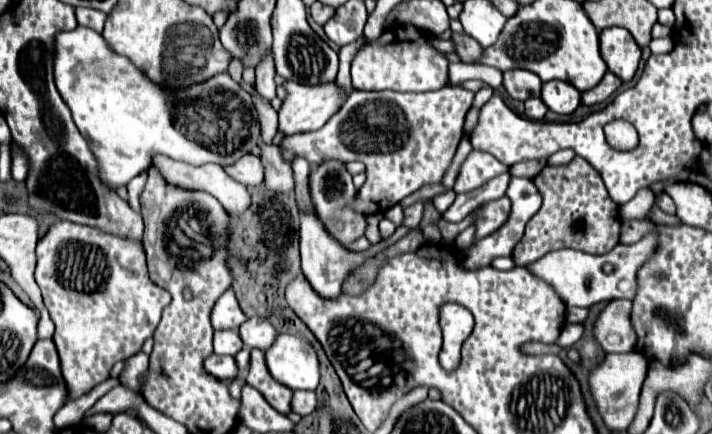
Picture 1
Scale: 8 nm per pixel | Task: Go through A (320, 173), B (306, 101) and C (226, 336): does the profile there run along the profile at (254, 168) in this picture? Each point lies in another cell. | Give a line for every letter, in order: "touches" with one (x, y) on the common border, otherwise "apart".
A: apart
B: apart
C: apart

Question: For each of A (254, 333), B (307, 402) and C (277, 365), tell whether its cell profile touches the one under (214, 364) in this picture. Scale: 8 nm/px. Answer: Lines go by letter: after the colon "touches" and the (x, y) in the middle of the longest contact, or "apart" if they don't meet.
A: apart
B: apart
C: apart

